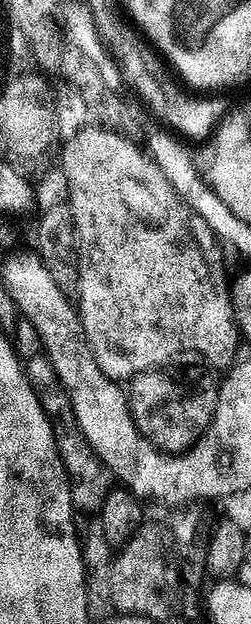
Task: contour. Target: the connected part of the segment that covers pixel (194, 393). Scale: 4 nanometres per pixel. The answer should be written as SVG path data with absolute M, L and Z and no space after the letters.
M155 369L134 376L128 383L128 402L140 434L163 453L183 453L197 443L212 421L218 400L218 383L202 371L186 371L183 375L169 375L168 372L166 369Z

